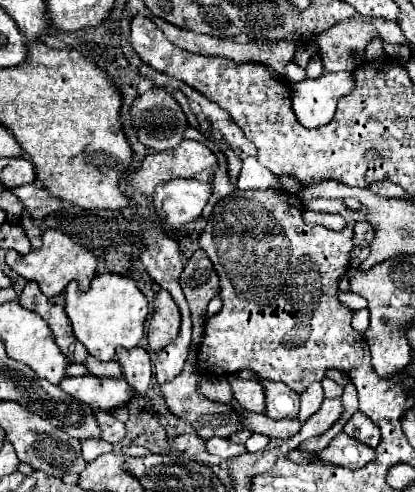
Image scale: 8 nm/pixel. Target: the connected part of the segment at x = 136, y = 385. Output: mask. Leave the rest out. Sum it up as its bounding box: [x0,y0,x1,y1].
[116,348,152,394]

